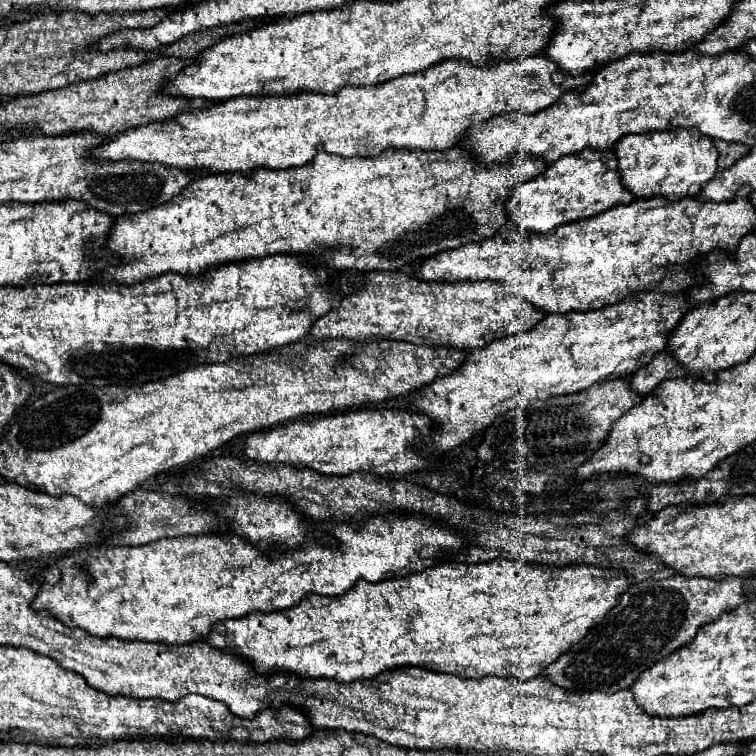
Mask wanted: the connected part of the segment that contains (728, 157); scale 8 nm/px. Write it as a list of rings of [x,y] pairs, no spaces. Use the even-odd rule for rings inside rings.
[[[716,141],[714,145],[716,145],[718,153],[720,153],[720,157],[718,157],[718,169],[720,169],[720,171],[732,167],[738,159],[742,159],[742,157],[750,151],[750,147],[744,147],[744,145],[740,145],[740,143]]]

